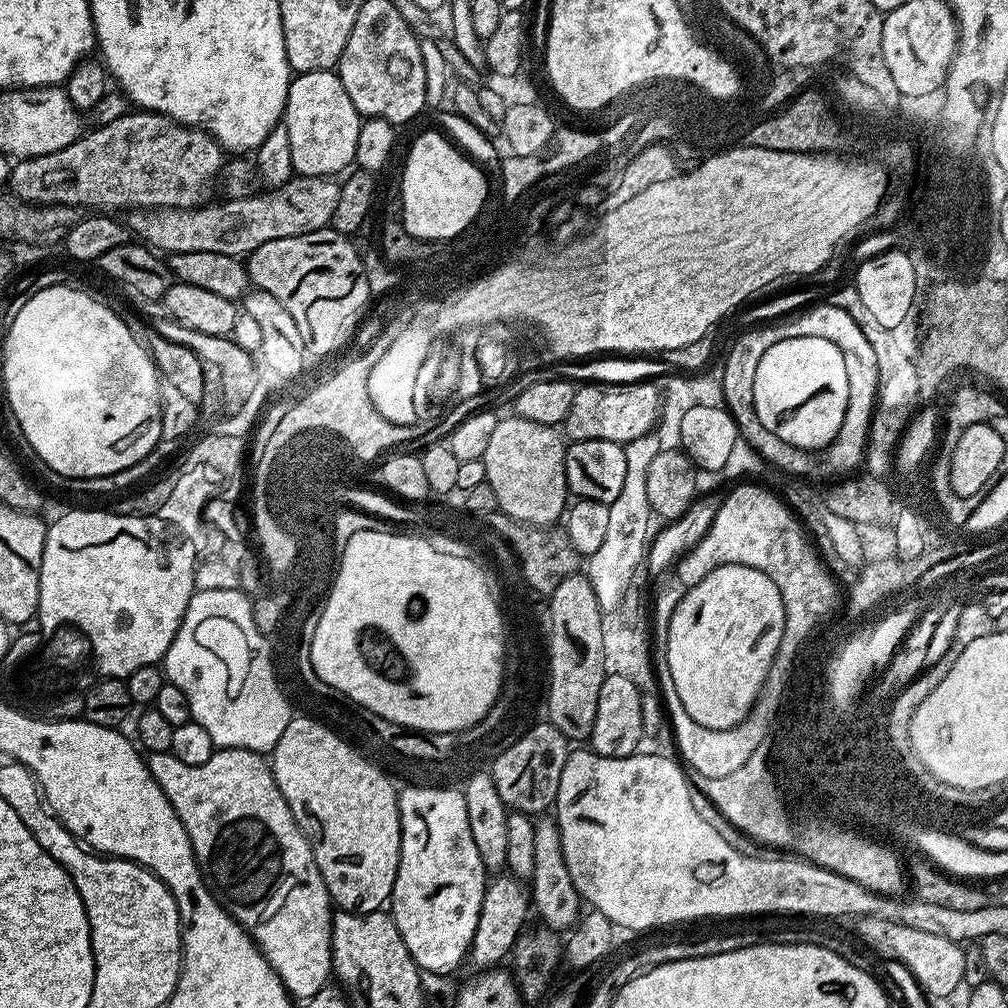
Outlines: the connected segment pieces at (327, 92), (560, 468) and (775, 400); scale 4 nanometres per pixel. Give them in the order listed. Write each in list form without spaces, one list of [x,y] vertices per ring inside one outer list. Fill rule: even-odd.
[[[335,71],[299,73],[288,85],[288,101],[284,107],[282,122],[290,134],[290,158],[293,173],[302,176],[336,178],[345,170],[353,167],[358,150],[358,130],[362,117],[354,106],[354,102],[350,102],[350,94],[346,94],[346,86],[342,86],[339,75]]]
[[[515,414],[497,419],[483,461],[486,483],[494,490],[499,511],[533,526],[552,526],[563,517],[570,493],[564,469],[566,444],[559,435],[553,425],[530,422]]]
[[[791,336],[782,342],[774,342],[762,362],[758,362],[758,371],[754,373],[754,406],[762,426],[770,430],[782,442],[793,444],[796,448],[823,450],[831,444],[838,434],[848,409],[848,382],[846,380],[846,357],[834,342],[817,336]]]

